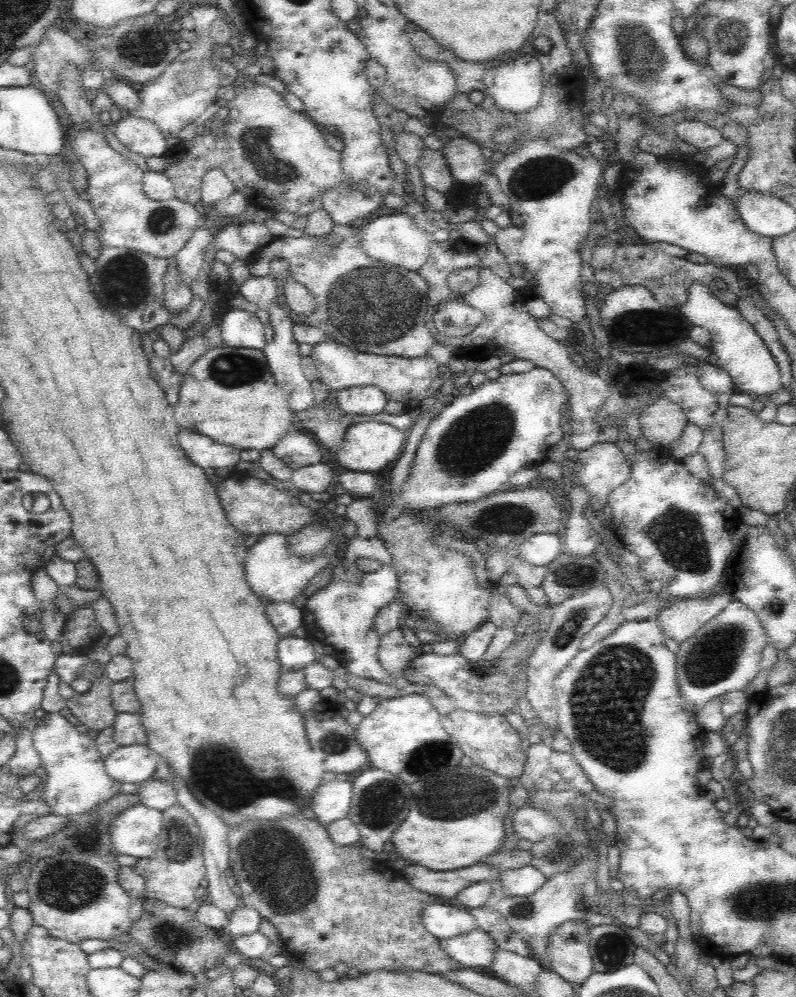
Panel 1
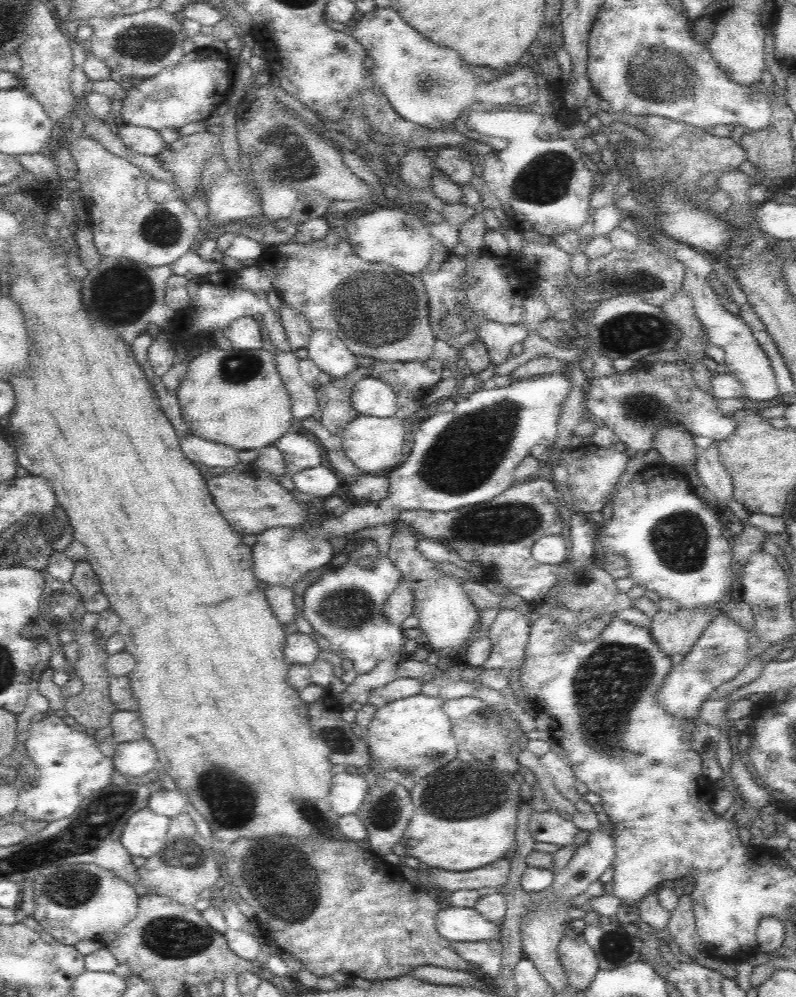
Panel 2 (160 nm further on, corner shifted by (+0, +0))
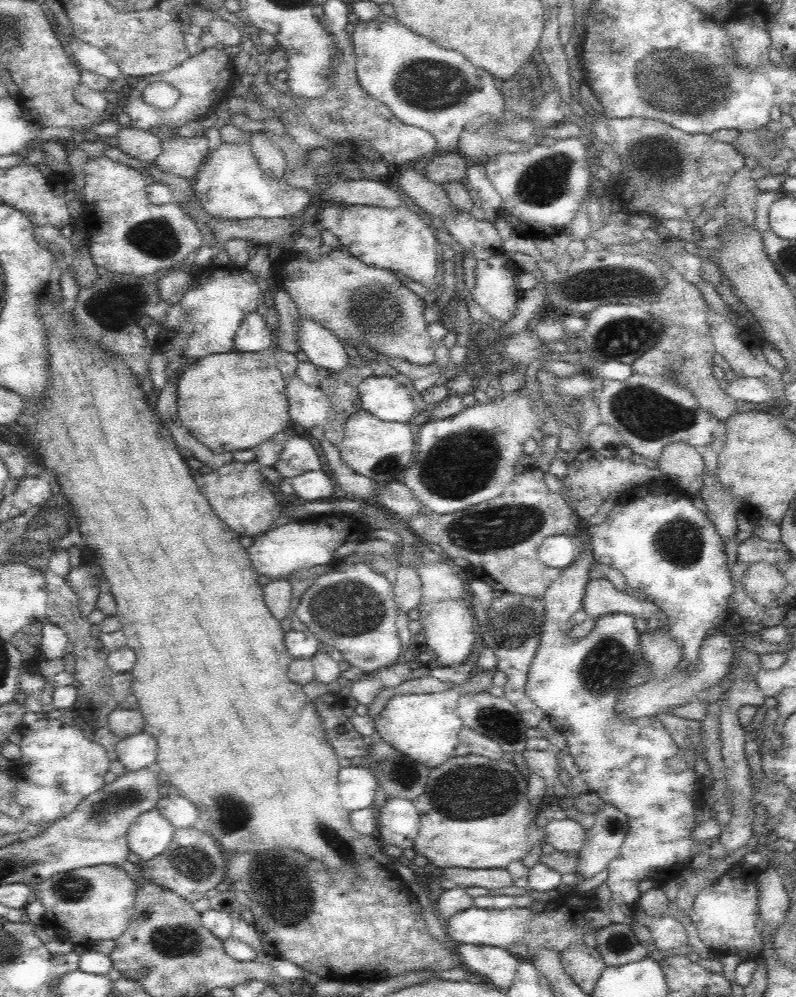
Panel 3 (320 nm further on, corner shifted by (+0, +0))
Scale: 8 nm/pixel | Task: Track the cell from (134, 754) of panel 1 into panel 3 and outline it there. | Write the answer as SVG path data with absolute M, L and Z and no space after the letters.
M142 731L120 739L115 751L126 771L137 771L156 761L157 742L152 735Z

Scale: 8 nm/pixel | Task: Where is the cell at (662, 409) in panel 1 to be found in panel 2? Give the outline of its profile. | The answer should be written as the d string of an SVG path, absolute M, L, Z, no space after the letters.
M681 424L662 426L654 438L652 446L660 453L668 466L673 466L686 476L688 466L695 464L698 455L692 440L692 433Z

